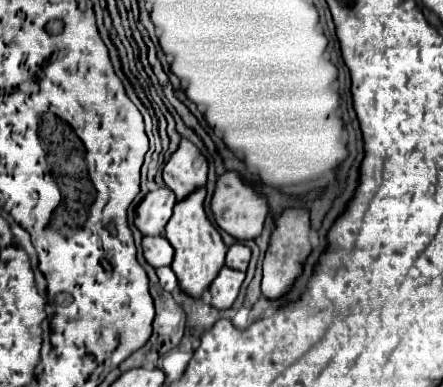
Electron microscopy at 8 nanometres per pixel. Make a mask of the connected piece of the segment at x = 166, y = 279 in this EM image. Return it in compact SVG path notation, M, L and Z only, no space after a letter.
M157 268L157 276L159 276L161 286L163 286L167 292L173 292L173 288L177 286L177 276L173 274L173 270L171 270L171 268Z

